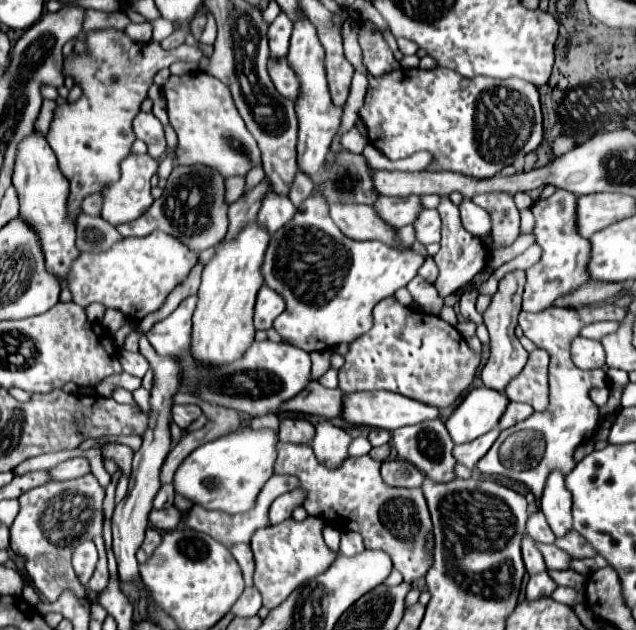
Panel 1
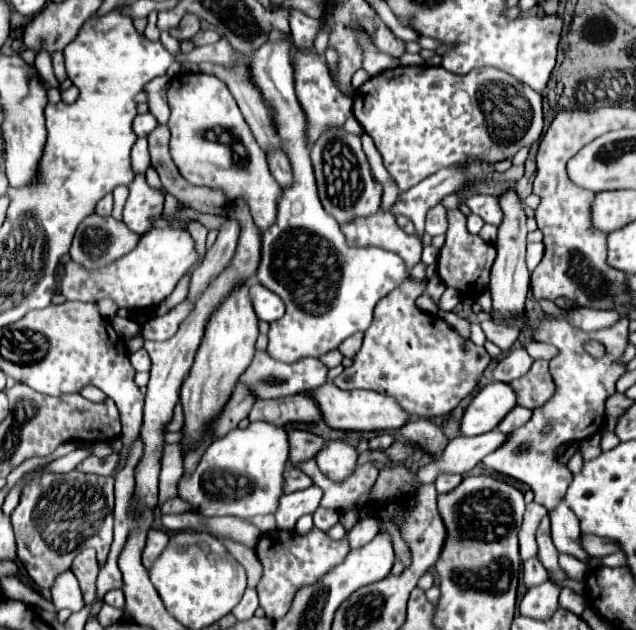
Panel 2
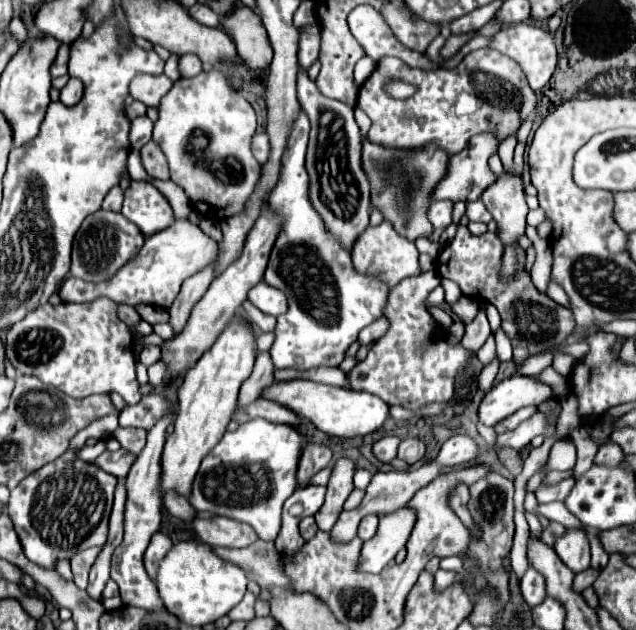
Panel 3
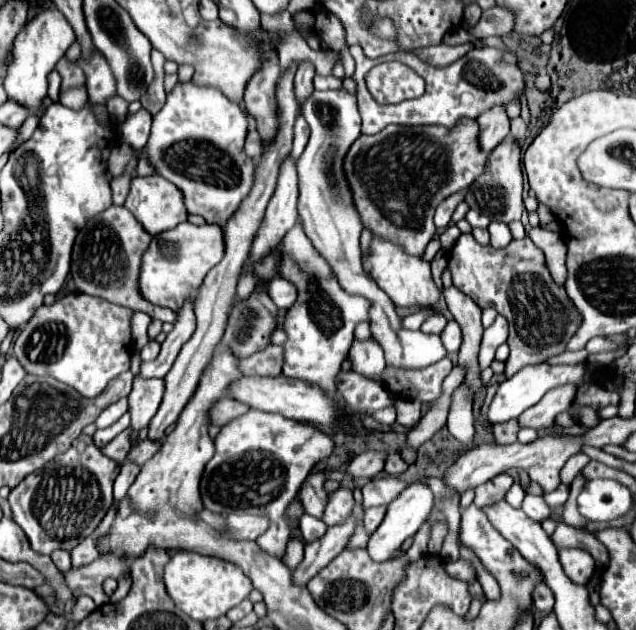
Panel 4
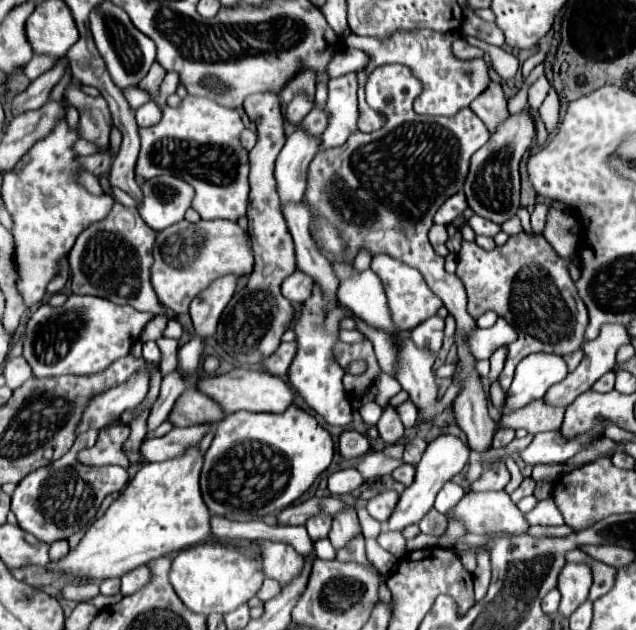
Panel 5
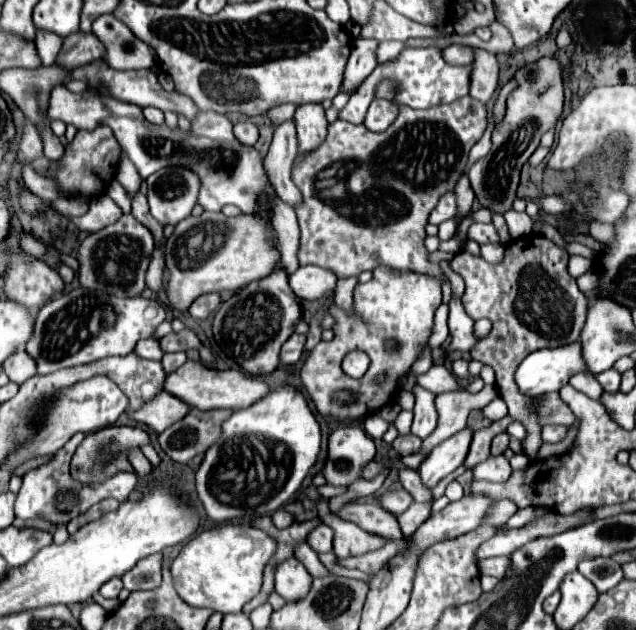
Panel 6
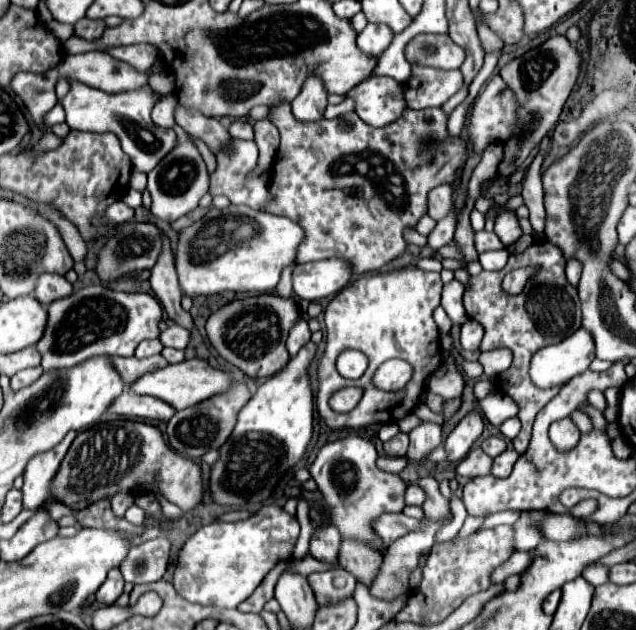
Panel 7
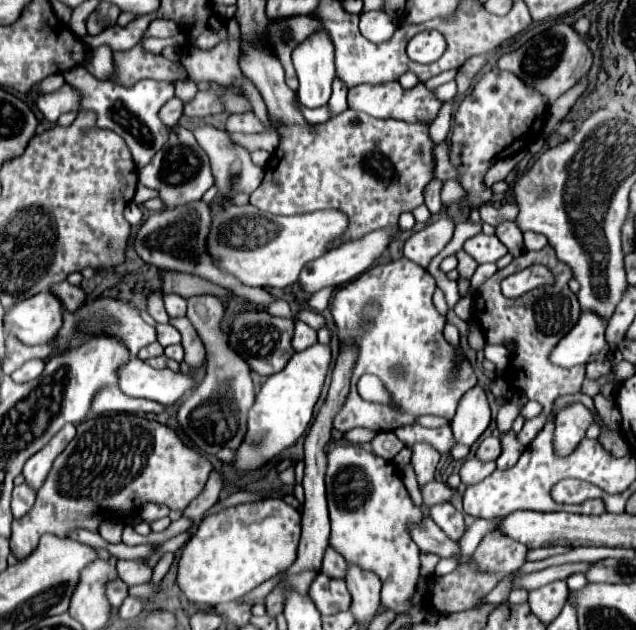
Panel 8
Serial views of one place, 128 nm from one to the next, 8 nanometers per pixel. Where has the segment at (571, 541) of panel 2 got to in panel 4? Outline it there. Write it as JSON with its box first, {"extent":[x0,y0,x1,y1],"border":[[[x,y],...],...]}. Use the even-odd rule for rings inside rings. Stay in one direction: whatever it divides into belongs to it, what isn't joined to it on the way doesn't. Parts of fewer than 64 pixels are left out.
{"extent":[560,548,594,584],"border":[[[562,548],[560,550],[560,564],[564,568],[564,574],[574,582],[574,584],[588,584],[592,574],[594,574],[594,560],[588,556],[588,552],[578,550],[578,548]]]}

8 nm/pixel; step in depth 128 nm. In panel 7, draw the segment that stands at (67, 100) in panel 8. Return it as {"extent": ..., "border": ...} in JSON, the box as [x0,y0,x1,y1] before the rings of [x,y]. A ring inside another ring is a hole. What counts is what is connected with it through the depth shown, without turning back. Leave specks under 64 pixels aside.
{"extent":[44,102,64,124],"border":[[[60,102],[44,116],[44,124],[60,124],[60,122],[64,122],[64,108],[60,106]]]}

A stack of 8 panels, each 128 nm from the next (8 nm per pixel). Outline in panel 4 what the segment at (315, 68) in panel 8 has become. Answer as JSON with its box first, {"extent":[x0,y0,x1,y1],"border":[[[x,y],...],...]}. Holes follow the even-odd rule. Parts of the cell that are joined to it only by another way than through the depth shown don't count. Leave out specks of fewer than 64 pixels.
{"extent":[252,156,298,264],"border":[[[286,156],[286,160],[280,164],[278,170],[276,192],[268,202],[264,220],[252,244],[252,264],[264,258],[266,254],[270,254],[272,248],[276,248],[282,242],[284,234],[298,222],[296,206],[298,206],[296,160],[292,156]]]}

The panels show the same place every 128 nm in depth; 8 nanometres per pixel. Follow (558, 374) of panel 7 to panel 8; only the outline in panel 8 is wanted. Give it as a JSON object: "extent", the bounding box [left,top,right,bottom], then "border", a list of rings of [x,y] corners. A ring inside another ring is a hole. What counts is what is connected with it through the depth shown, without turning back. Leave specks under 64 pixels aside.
{"extent":[552,310,608,368],"border":[[[584,310],[576,326],[552,350],[552,362],[564,368],[572,368],[576,364],[602,360],[608,352],[608,344],[604,338],[606,326],[608,320],[604,320],[596,312]]]}

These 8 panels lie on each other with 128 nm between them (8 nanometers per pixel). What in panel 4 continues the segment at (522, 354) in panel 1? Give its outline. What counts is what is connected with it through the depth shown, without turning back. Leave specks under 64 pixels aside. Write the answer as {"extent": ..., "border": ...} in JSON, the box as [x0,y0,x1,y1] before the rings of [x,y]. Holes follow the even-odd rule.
{"extent":[466,138,588,364],"border":[[[512,138],[502,140],[488,154],[488,164],[486,164],[484,172],[466,190],[466,202],[468,202],[468,206],[470,208],[478,208],[478,212],[482,212],[482,214],[486,212],[490,216],[490,220],[498,220],[498,222],[520,220],[520,216],[524,212],[520,158],[522,158],[522,146],[520,146],[520,142],[516,142]],[[578,350],[578,352],[564,352],[552,360],[548,360],[550,364],[582,364],[588,360],[588,352],[586,350]]]}

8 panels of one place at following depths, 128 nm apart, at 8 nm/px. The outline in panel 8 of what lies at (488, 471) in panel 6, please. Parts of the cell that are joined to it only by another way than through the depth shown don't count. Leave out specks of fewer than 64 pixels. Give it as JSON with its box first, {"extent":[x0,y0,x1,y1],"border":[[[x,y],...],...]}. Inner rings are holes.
{"extent":[496,430,524,470],"border":[[[514,430],[504,432],[504,434],[500,436],[500,442],[502,442],[502,454],[498,456],[496,464],[498,464],[500,470],[504,470],[504,468],[510,468],[510,466],[514,466],[514,464],[518,462],[520,454],[524,452],[524,444],[518,442]]]}

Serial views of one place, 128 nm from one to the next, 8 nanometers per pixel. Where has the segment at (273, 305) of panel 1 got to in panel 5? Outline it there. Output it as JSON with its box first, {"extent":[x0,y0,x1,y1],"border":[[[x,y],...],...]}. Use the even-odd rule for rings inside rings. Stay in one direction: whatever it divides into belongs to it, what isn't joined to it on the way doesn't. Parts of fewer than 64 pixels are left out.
{"extent":[282,270,314,302],"border":[[[296,270],[294,274],[290,274],[284,284],[282,284],[282,294],[290,300],[290,302],[304,302],[312,296],[312,288],[314,288],[314,280],[304,274],[302,270]]]}

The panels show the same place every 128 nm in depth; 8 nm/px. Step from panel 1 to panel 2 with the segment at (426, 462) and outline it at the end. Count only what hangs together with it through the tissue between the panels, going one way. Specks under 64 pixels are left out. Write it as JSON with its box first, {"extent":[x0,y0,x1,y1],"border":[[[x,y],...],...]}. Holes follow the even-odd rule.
{"extent":[400,418,462,494],"border":[[[424,418],[410,420],[410,424],[404,424],[400,432],[408,442],[416,444],[418,448],[422,448],[426,452],[432,452],[434,458],[440,456],[440,452],[444,450],[444,444],[448,444],[440,426],[432,424],[430,420],[424,420]],[[444,474],[444,476],[438,476],[438,480],[436,480],[434,484],[436,484],[438,494],[448,494],[448,492],[452,492],[460,482],[462,482],[462,476],[460,476],[460,474]]]}

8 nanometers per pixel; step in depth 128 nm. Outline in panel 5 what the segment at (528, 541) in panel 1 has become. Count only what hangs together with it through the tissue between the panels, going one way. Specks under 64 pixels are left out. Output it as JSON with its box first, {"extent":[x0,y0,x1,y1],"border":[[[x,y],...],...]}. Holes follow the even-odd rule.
{"extent":[542,590,560,614],"border":[[[552,590],[552,592],[548,592],[548,594],[544,596],[544,600],[542,600],[542,610],[544,610],[546,614],[554,614],[554,612],[558,610],[558,604],[560,604],[560,592],[558,592],[558,590]]]}

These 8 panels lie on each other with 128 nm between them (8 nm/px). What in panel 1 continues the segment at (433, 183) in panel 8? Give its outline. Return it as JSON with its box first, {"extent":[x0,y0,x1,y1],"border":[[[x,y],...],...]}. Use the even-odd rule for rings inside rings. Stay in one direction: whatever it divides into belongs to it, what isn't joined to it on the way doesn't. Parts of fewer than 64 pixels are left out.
{"extent":[414,210,440,244],"border":[[[422,210],[414,228],[416,228],[416,240],[422,244],[430,242],[440,242],[440,214],[438,210]]]}

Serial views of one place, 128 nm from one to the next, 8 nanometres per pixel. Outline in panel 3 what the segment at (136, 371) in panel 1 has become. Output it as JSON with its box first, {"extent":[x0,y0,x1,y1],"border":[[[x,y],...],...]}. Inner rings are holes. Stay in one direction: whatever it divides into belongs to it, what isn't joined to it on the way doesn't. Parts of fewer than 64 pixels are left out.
{"extent":[140,346,160,366],"border":[[[146,346],[142,352],[140,352],[140,360],[150,366],[154,364],[156,360],[160,360],[160,346]]]}

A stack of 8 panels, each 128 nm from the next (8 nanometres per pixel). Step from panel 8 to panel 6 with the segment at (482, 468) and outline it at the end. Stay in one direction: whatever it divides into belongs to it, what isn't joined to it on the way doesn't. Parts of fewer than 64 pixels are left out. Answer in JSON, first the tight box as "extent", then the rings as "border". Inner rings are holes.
{"extent":[464,415,514,470],"border":[[[507,415],[502,420],[493,422],[484,430],[476,430],[474,432],[474,438],[472,438],[472,444],[470,444],[470,452],[468,452],[466,460],[464,460],[466,470],[472,470],[476,464],[480,464],[482,460],[486,460],[490,456],[490,442],[492,442],[492,438],[496,434],[500,434],[500,432],[506,432],[508,424],[513,421],[514,419]]]}

